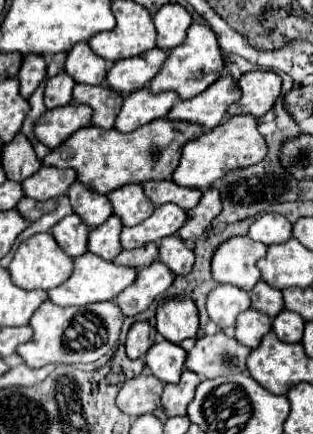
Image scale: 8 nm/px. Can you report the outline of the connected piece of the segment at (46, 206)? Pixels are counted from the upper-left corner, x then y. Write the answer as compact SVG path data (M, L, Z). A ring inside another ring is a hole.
M23 197L23 199L17 203L17 211L19 211L25 219L29 219L29 221L37 221L41 215L53 211L53 207L57 207L57 199L35 201L35 199Z

